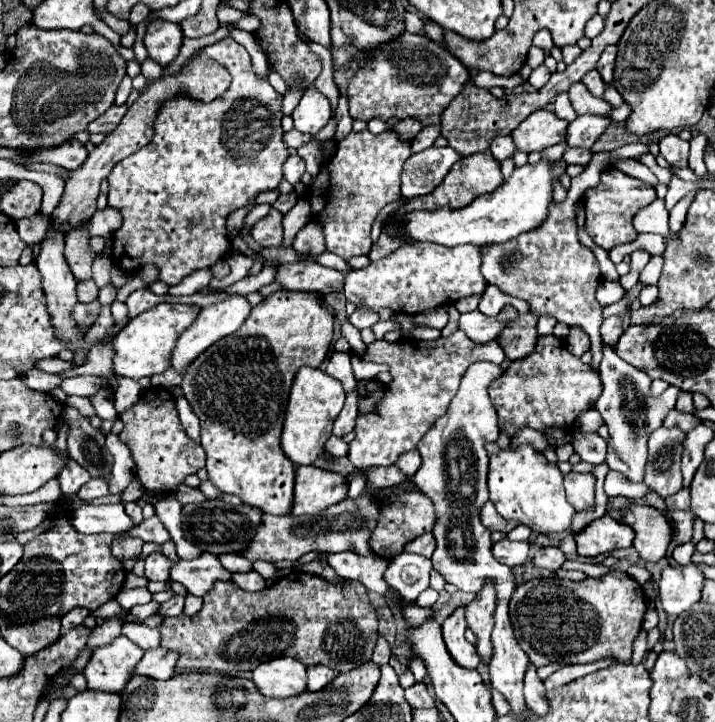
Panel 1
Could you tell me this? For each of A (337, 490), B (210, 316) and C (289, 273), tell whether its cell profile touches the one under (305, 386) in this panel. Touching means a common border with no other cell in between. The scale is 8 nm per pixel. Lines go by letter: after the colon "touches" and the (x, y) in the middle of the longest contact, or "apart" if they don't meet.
A: touches (304, 465)
B: apart
C: apart

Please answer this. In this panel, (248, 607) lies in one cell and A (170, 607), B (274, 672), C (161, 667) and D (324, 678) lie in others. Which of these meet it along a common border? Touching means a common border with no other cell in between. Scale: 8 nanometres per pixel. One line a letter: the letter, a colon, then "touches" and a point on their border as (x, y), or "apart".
A: touches (173, 616)
B: touches (282, 656)
C: touches (175, 651)
D: touches (324, 665)

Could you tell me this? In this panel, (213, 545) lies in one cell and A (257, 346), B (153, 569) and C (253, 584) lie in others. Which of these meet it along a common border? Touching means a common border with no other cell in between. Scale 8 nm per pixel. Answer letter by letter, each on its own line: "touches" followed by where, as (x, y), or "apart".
A: touches (255, 507)
B: apart
C: apart

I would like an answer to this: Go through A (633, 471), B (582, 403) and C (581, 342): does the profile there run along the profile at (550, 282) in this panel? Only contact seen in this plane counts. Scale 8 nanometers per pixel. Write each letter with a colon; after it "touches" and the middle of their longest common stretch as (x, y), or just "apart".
A: touches (600, 356)
B: touches (593, 367)
C: touches (584, 332)

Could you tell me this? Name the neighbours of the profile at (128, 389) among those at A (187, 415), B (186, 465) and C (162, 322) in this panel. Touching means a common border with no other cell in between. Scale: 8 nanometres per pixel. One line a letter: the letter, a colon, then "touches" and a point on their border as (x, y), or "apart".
A: apart
B: touches (136, 401)
C: touches (131, 377)

